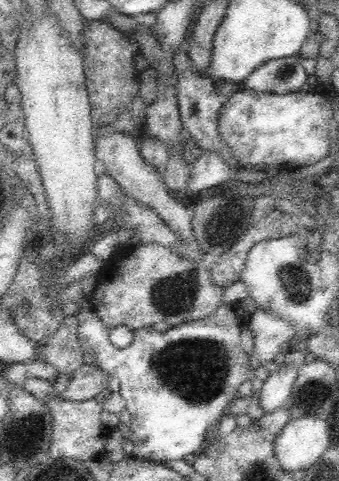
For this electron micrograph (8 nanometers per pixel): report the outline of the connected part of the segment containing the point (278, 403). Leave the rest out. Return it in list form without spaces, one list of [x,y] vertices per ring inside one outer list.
[[[282,365],[278,370],[271,372],[262,388],[254,395],[254,400],[265,413],[282,408],[290,399],[297,376],[296,366]]]

